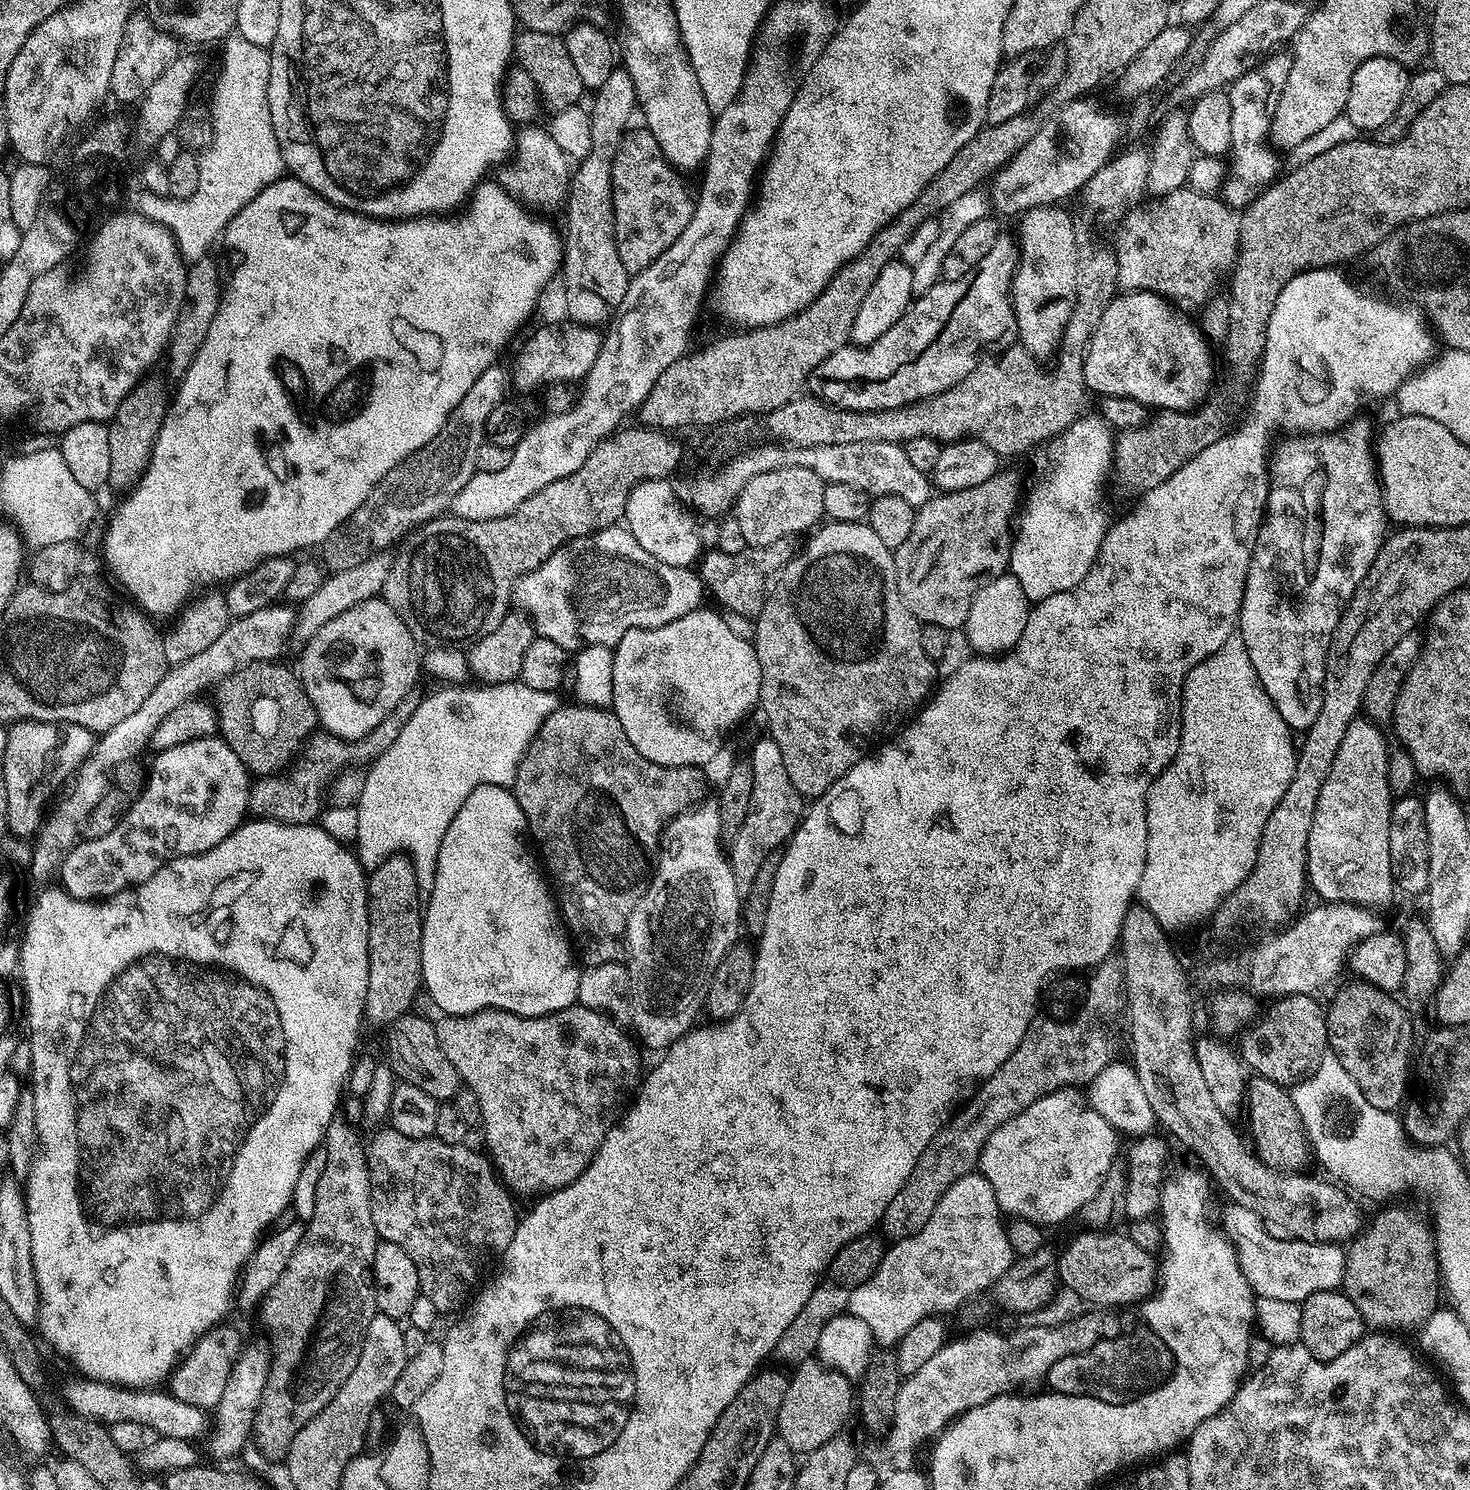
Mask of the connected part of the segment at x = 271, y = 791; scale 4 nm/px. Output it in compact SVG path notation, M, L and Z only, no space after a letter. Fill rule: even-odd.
M416 690L408 692L406 698L402 698L402 702L398 702L398 706L394 706L394 710L390 710L390 714L386 714L386 718L382 718L382 722L378 722L378 726L374 726L374 730L370 730L370 734L361 740L355 743L339 740L336 744L328 744L328 756L324 756L324 760L316 760L316 768L308 764L308 788L304 788L300 780L290 780L289 784L272 784L272 774L257 779L250 788L251 811L261 820L276 820L279 824L313 823L321 814L320 798L325 797L326 787L333 777L347 769L355 756L363 762L371 762L390 750L390 746L394 746L395 740L402 734L402 726L413 723L422 699L421 693L418 693Z

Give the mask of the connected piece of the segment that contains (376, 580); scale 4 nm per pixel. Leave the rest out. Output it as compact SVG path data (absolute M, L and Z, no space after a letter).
M374 554L367 560L361 562L353 568L343 568L335 571L334 576L321 579L318 590L310 594L296 609L296 621L292 624L292 633L290 635L291 643L297 646L303 646L330 622L330 618L338 618L342 610L350 610L350 606L358 606L358 602L377 599L384 591L384 583L388 577L388 571L392 565L392 560L384 554Z

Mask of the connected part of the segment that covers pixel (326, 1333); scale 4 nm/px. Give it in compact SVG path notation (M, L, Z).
M343 1115L332 1117L326 1126L322 1147L326 1150L326 1170L318 1178L321 1195L317 1199L315 1214L307 1220L304 1237L298 1242L273 1288L265 1293L258 1304L260 1324L268 1335L267 1351L270 1353L265 1389L252 1423L251 1439L256 1448L268 1460L287 1461L288 1451L298 1438L298 1430L318 1414L338 1394L338 1386L350 1378L350 1370L362 1354L362 1342L366 1338L366 1326L370 1318L377 1316L376 1292L372 1288L372 1263L378 1243L374 1218L370 1214L370 1178L368 1177L368 1153L365 1141L351 1128Z

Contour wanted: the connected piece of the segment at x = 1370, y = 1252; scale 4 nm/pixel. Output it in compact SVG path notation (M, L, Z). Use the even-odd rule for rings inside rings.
M1404 1208L1382 1209L1347 1245L1344 1254L1342 1291L1372 1330L1427 1325L1437 1311L1440 1296L1442 1300L1441 1280L1431 1227Z

